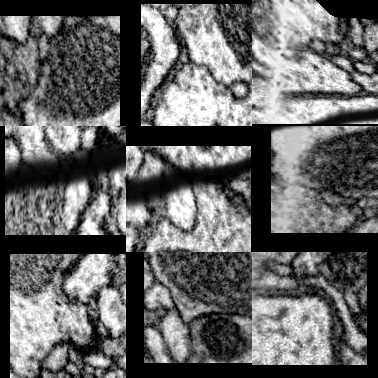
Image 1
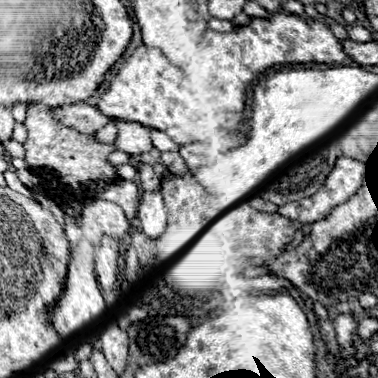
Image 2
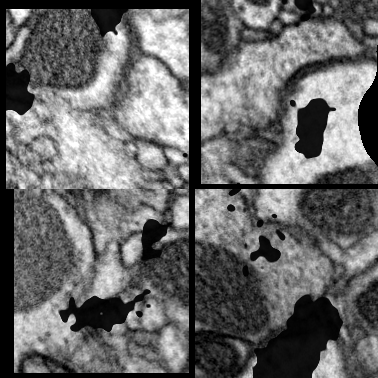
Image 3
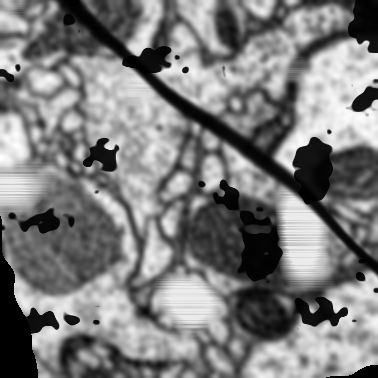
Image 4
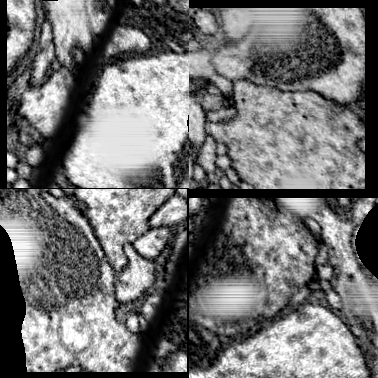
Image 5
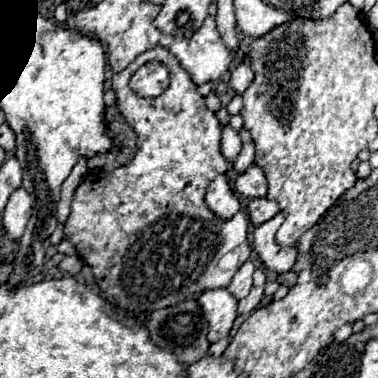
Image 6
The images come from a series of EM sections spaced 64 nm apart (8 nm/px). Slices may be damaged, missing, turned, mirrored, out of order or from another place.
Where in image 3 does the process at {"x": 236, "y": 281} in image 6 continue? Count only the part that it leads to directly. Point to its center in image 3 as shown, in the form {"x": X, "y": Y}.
{"x": 153, "y": 318}

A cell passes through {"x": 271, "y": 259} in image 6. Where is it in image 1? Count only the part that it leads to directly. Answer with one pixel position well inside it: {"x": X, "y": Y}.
{"x": 95, "y": 268}

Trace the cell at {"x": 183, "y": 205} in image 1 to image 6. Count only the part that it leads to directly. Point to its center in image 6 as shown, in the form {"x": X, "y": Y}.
{"x": 219, "y": 199}

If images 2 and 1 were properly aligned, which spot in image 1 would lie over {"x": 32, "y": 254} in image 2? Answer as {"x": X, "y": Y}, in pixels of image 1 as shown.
{"x": 45, "y": 223}

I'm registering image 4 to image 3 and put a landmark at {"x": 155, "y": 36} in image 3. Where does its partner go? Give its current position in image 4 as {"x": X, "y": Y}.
{"x": 186, "y": 2}

